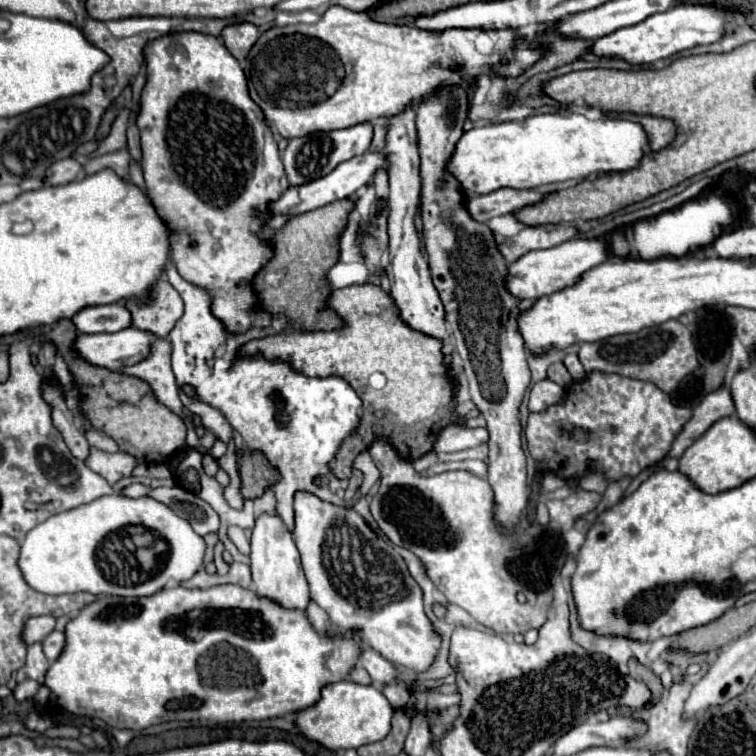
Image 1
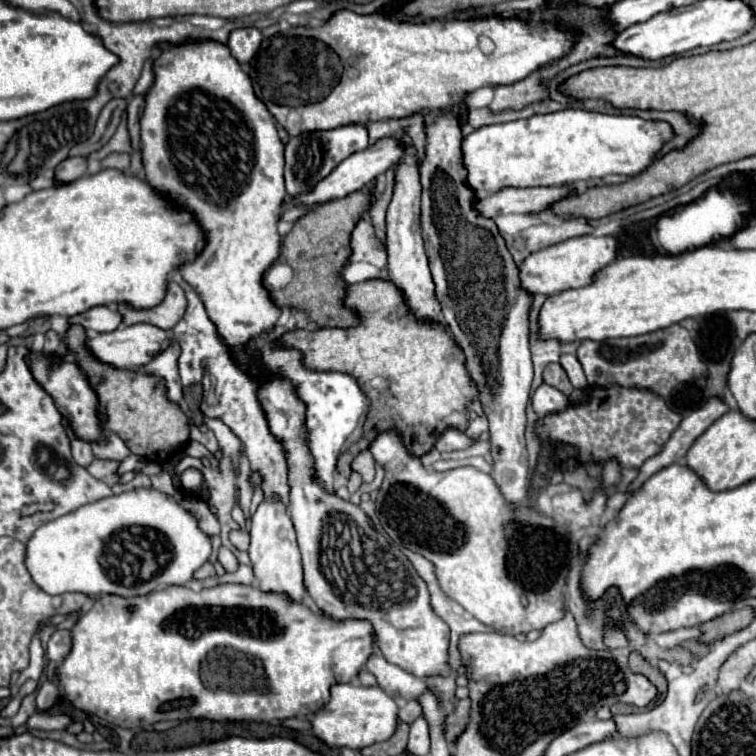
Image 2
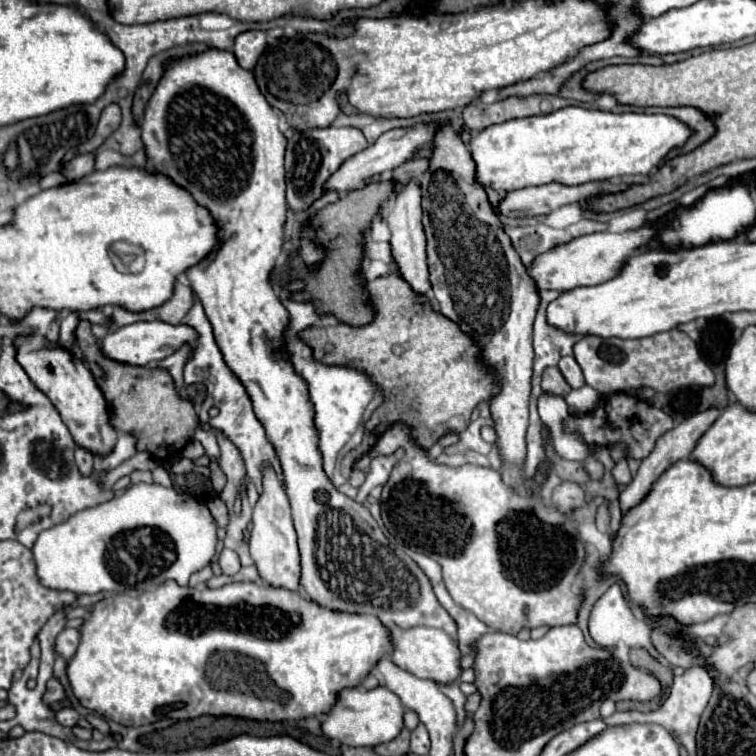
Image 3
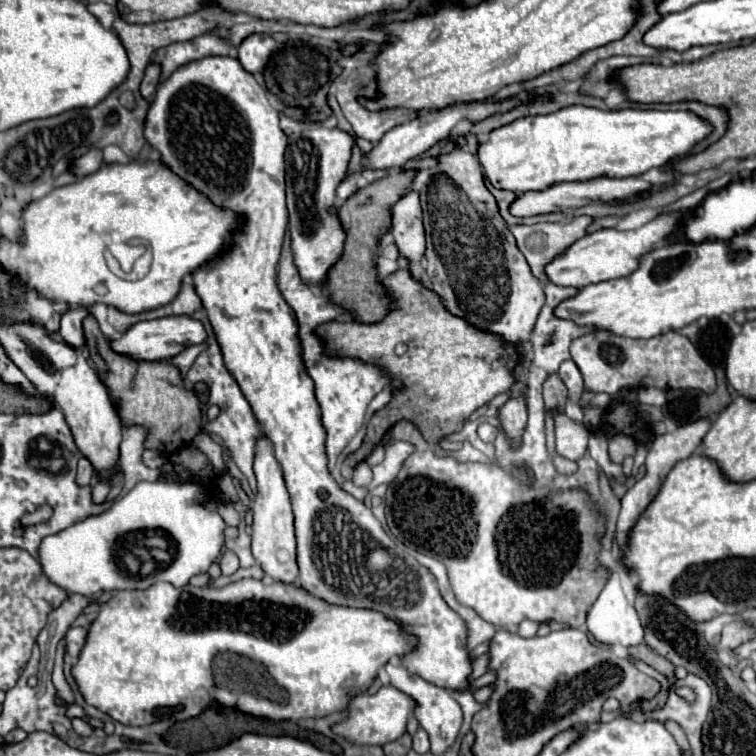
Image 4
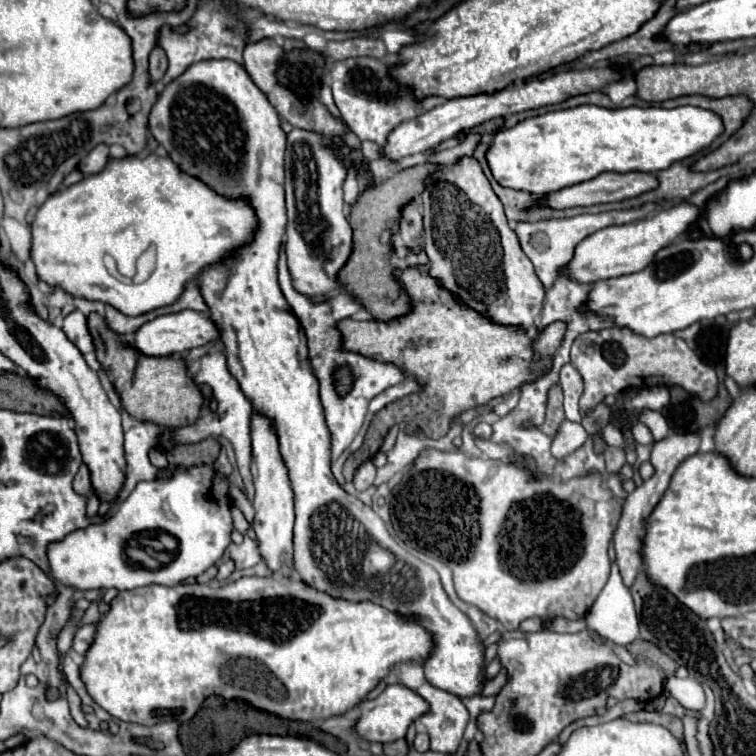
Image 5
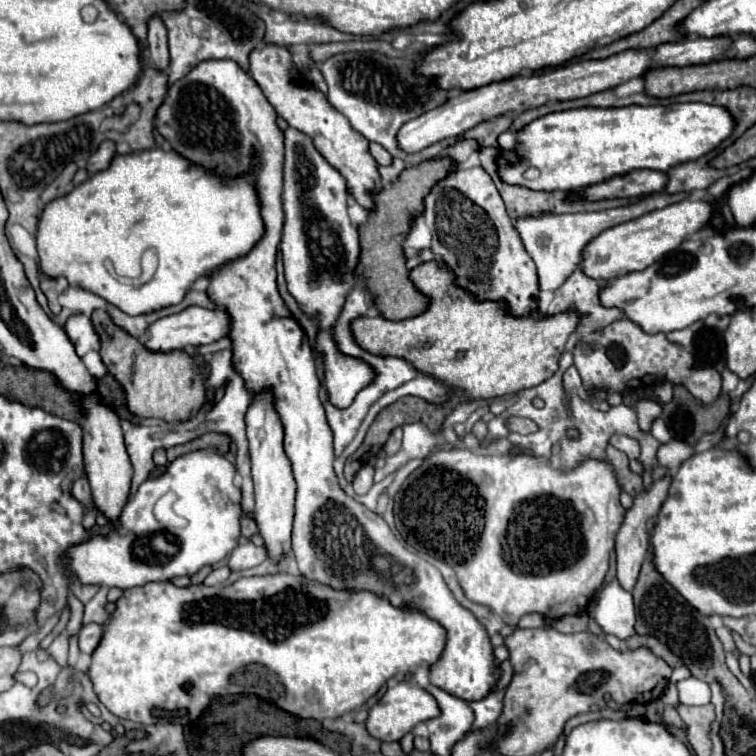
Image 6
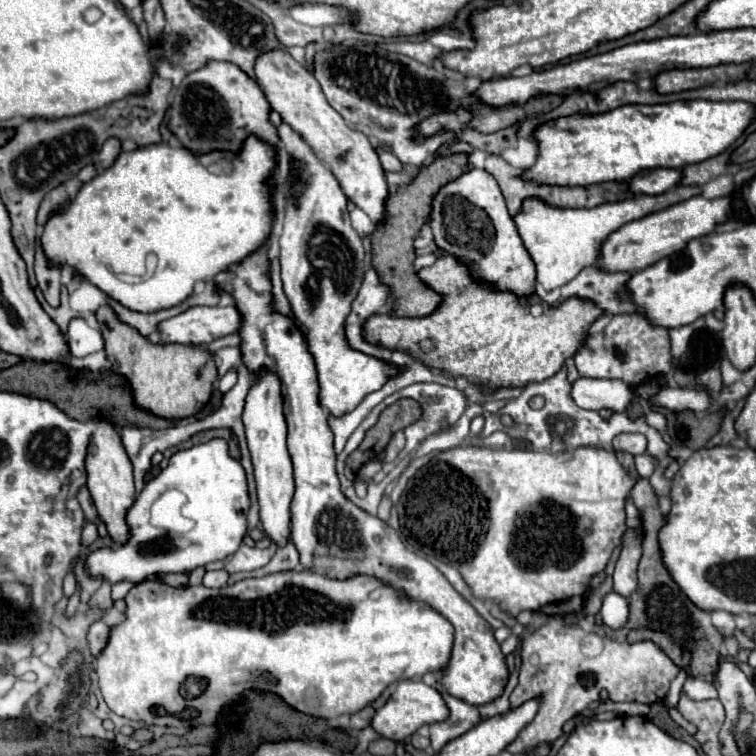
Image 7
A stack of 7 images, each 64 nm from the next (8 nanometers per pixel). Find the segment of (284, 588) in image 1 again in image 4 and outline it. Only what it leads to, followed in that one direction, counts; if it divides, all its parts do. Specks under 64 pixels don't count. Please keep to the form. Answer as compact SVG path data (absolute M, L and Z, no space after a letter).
M260 436L256 442L254 456L254 474L258 480L258 492L252 502L254 524L252 524L252 554L260 562L266 576L278 582L292 584L298 576L296 566L296 538L294 538L294 514L290 504L290 494L286 490L286 482L282 476L282 466L274 458L272 442L266 436Z

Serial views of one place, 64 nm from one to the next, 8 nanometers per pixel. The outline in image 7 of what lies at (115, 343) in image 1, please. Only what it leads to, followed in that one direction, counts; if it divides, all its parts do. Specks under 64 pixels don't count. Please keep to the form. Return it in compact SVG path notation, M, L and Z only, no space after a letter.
M234 304L228 306L194 306L160 324L160 332L168 338L160 344L210 344L216 338L238 332L242 316Z

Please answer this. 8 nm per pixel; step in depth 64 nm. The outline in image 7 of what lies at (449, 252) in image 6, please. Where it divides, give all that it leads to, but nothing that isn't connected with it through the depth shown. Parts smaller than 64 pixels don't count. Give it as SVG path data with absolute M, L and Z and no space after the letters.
M476 168L464 172L434 196L432 206L430 228L440 250L468 262L474 278L490 282L498 290L510 290L516 296L534 294L534 262L518 236L514 220L506 210L504 196L492 174Z

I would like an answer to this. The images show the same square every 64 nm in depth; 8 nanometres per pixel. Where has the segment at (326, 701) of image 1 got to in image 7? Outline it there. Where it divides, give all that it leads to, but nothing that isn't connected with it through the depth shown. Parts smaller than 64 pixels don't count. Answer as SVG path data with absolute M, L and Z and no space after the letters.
M402 680L402 682L398 682L398 686L392 692L386 706L376 712L376 716L372 720L372 728L388 740L402 742L406 736L412 736L420 726L442 722L448 718L448 714L450 714L448 706L436 688L424 684L422 680Z

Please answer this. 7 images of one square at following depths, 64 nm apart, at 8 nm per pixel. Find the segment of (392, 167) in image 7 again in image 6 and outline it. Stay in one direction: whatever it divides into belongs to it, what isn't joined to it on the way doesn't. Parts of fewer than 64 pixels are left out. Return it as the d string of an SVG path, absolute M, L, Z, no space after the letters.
M376 142L370 144L370 152L372 152L372 156L378 160L380 166L390 166L390 164L392 164L392 156L390 156L382 146L378 146Z

